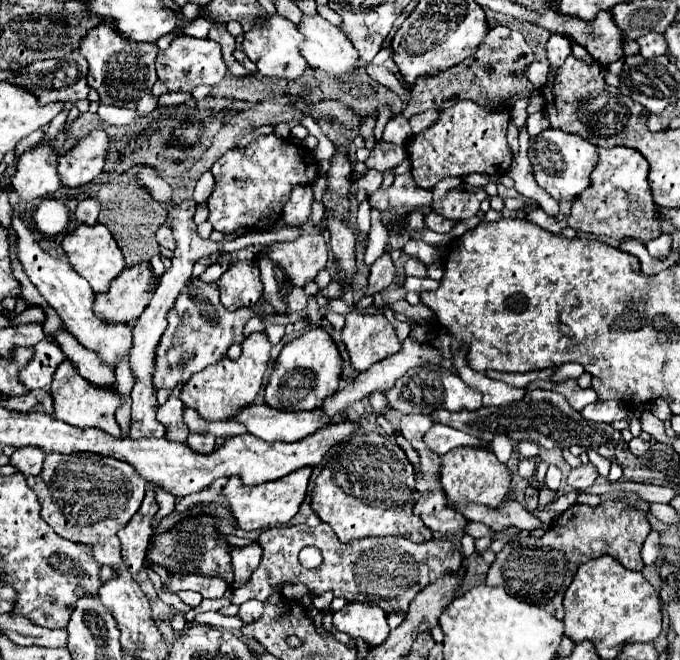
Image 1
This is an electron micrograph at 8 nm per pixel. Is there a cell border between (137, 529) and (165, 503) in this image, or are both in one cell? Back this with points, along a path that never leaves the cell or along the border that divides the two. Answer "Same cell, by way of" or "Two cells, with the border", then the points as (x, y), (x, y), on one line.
Two cells, with the border (148, 488), (154, 491), (156, 504), (158, 505), (158, 511), (156, 512), (156, 515), (154, 516), (154, 519), (151, 523), (151, 527), (153, 530)

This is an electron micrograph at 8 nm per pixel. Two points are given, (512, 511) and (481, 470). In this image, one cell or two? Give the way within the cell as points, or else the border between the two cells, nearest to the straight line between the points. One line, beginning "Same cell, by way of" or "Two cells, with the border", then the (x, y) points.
Two cells, with the border (449, 503), (484, 505), (488, 508), (497, 508), (510, 491)

